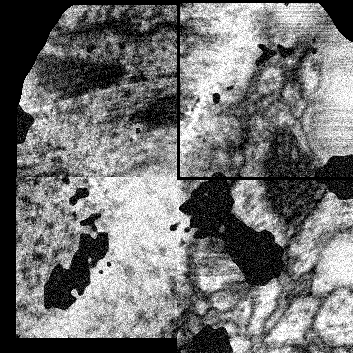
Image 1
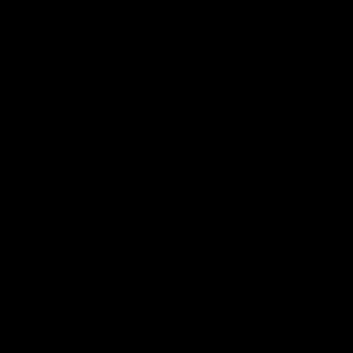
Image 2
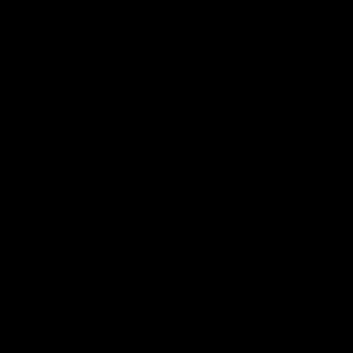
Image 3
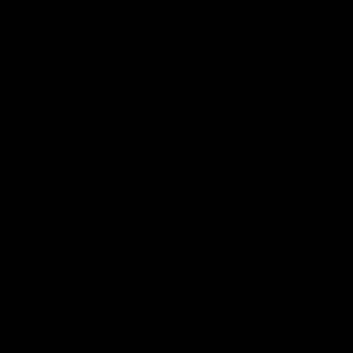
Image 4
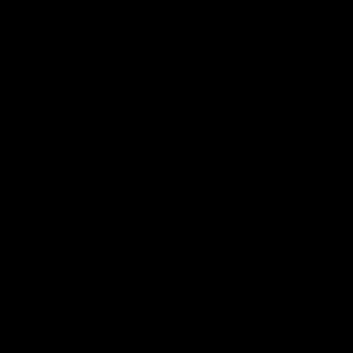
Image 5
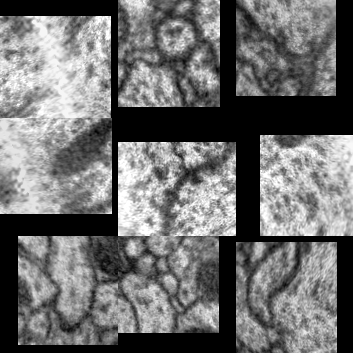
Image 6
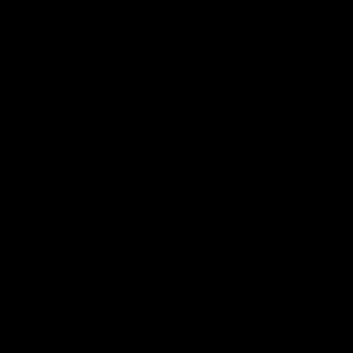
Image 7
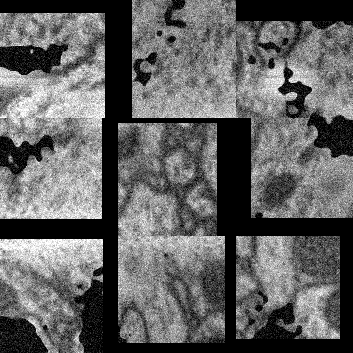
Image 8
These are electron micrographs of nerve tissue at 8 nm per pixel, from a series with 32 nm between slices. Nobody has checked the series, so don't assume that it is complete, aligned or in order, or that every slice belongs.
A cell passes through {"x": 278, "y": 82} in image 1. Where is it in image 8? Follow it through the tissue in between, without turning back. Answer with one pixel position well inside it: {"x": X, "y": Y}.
{"x": 179, "y": 172}

